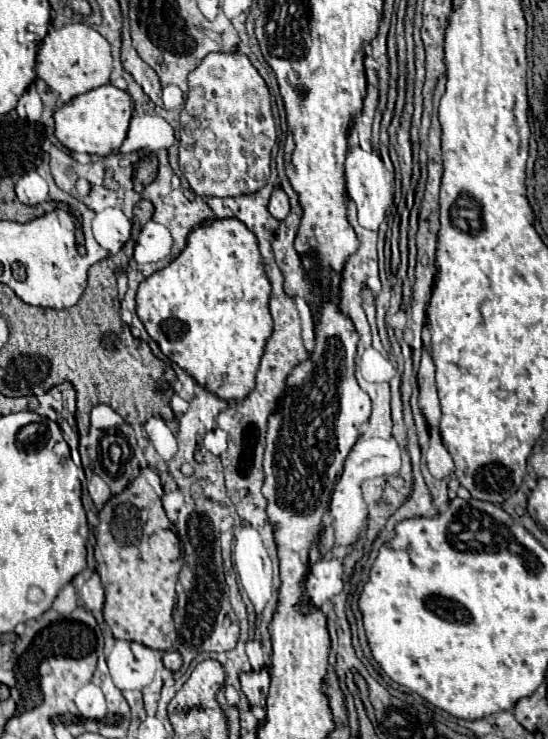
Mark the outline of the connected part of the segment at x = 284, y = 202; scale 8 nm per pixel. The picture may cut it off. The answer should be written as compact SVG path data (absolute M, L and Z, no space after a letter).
M274 189L272 191L268 209L270 209L270 215L274 219L278 219L278 221L284 221L286 219L286 215L290 213L290 203L288 203L288 197L286 197L286 193L282 189Z

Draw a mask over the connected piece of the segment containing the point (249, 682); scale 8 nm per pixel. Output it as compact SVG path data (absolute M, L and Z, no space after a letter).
M262 667L260 671L250 671L250 673L240 673L240 683L242 691L248 697L250 705L260 705L264 707L266 703L266 693L270 685L270 675L268 667Z

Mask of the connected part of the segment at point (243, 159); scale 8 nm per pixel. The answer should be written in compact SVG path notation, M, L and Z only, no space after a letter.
M240 51L210 53L188 75L190 93L180 113L180 169L192 191L202 197L238 197L258 191L270 175L270 151L276 143L276 125L270 109L270 93L248 57Z

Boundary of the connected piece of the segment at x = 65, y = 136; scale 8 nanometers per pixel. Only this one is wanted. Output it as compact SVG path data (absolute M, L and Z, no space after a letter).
M102 85L96 87L84 95L74 97L66 105L62 105L54 113L56 121L56 137L60 143L76 153L88 153L88 155L110 155L116 153L126 139L128 123L132 117L132 103L130 95L126 91L116 89L114 85Z

